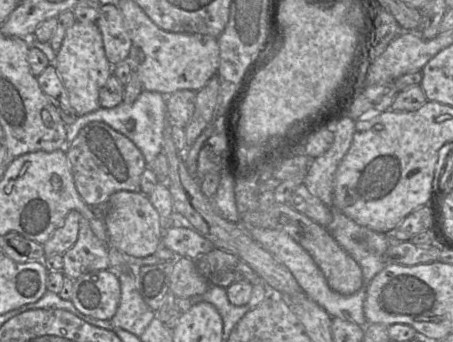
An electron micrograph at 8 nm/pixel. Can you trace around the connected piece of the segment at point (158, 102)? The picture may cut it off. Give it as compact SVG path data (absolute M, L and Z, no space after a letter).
M143 89L133 103L121 102L112 108L99 107L92 112L77 116L72 124L66 125L66 143L72 142L86 124L93 121L104 122L129 138L143 154L148 166L162 151L163 130L167 118L166 96Z

